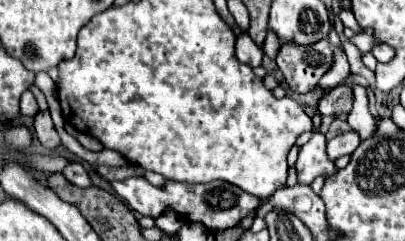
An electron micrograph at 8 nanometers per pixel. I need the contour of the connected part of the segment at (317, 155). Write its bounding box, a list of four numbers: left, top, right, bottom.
[296,131,336,185]

